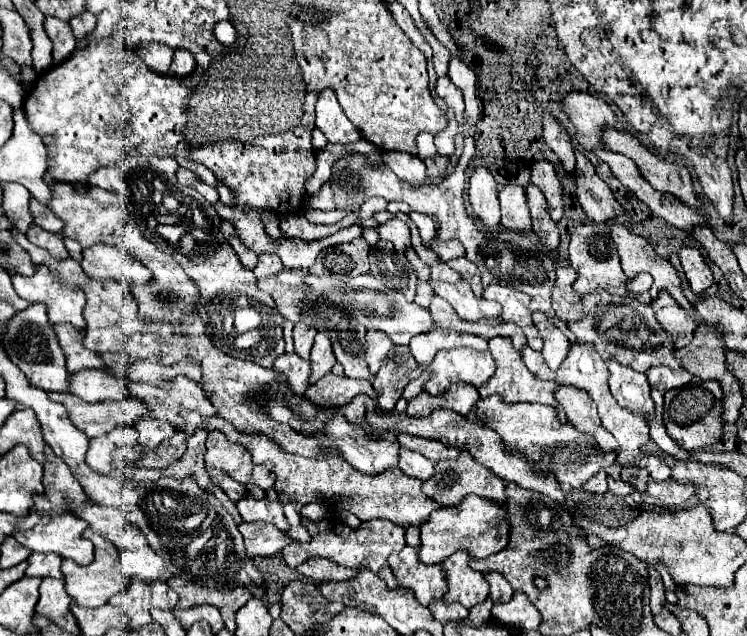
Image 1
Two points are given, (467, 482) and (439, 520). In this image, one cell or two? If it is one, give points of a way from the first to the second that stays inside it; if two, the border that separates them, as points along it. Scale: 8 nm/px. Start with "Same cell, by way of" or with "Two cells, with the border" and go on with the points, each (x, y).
Two cells, with the border (442, 507), (459, 505), (468, 495), (471, 494), (487, 499), (488, 501), (490, 501), (490, 503), (503, 504)

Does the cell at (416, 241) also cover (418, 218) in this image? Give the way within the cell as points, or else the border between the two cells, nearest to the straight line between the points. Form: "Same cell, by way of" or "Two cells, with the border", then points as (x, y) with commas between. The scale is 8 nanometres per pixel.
Two cells, with the border (409, 215), (414, 225), (418, 227), (423, 243), (427, 245)

